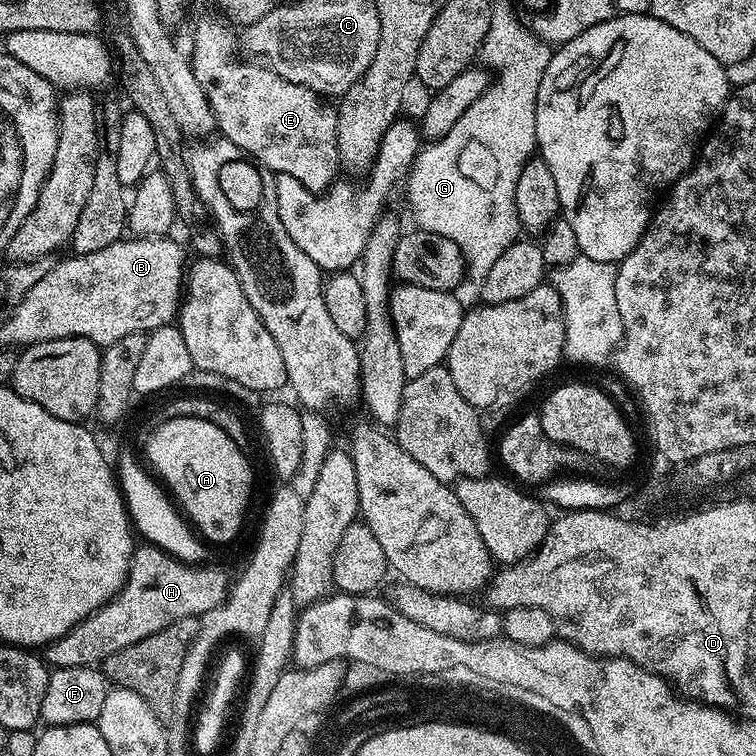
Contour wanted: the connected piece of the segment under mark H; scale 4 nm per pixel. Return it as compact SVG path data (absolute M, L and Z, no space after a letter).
M141 543L133 551L132 561L128 567L126 582L120 587L120 592L109 604L103 604L94 614L78 622L62 638L53 640L43 649L42 656L53 669L82 668L85 666L103 665L106 658L115 656L117 652L126 650L126 646L134 646L134 642L142 642L142 638L150 638L150 634L158 634L158 630L165 628L174 620L181 620L187 616L202 617L214 606L218 606L228 597L230 576L220 568L215 568L212 562L187 564L168 555L163 549L151 543Z

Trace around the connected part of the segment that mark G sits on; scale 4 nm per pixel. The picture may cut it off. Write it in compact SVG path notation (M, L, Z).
M493 7L490 30L480 47L479 59L493 73L500 77L493 79L478 102L454 122L454 126L445 136L421 147L414 158L412 169L408 172L408 204L412 207L412 216L416 219L417 229L442 234L450 238L462 250L466 272L473 281L479 282L490 274L490 266L498 262L502 250L506 250L521 235L518 210L514 206L514 190L522 166L533 159L536 147L536 103L538 86L542 86L542 74L550 66L553 49L541 40L527 23L523 24L508 8Z

